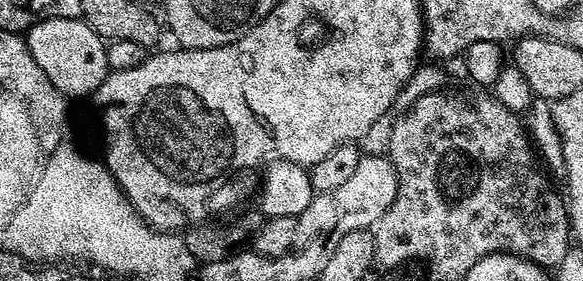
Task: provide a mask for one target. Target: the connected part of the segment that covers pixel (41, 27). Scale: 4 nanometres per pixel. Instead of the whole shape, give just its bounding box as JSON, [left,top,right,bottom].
[24,16,110,97]

